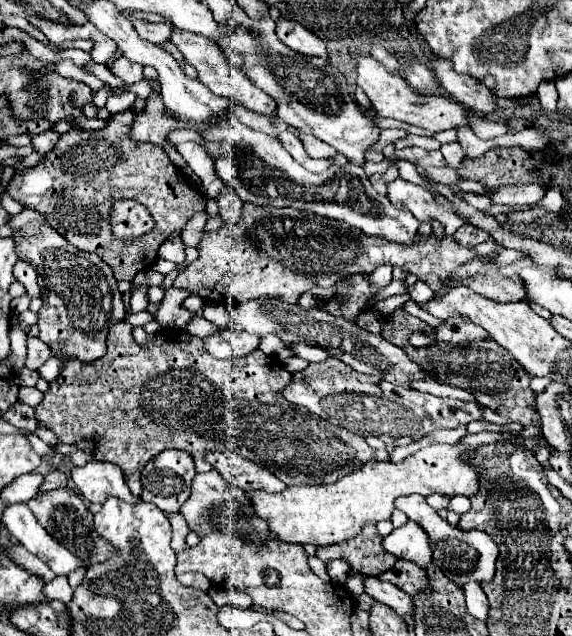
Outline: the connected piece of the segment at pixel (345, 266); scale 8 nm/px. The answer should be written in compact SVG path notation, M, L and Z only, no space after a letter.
M244 204L244 214L236 224L224 224L218 232L204 232L204 238L198 244L198 258L178 274L174 288L188 290L190 296L200 296L204 302L218 302L218 298L246 302L262 294L272 294L294 304L300 294L314 286L328 288L348 274L370 274L380 264L390 264L406 268L434 292L440 292L456 284L450 278L454 268L476 258L480 256L474 250L460 248L452 236L436 240L434 236L418 234L414 244L406 246L366 236L354 226L318 214L294 208L254 208L254 204Z

